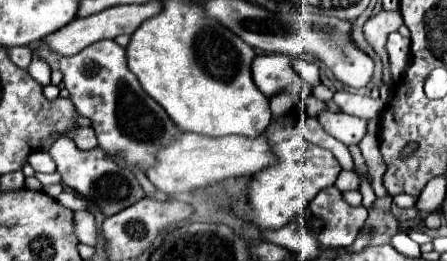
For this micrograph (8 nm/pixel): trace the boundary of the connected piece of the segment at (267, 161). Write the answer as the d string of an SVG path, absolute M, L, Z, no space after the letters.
M268 131L260 133L256 139L246 139L242 135L228 137L206 137L198 133L184 133L172 145L158 153L158 161L152 169L146 171L146 177L168 195L192 191L206 187L210 183L224 181L228 177L252 177L256 171L276 163L268 147Z

